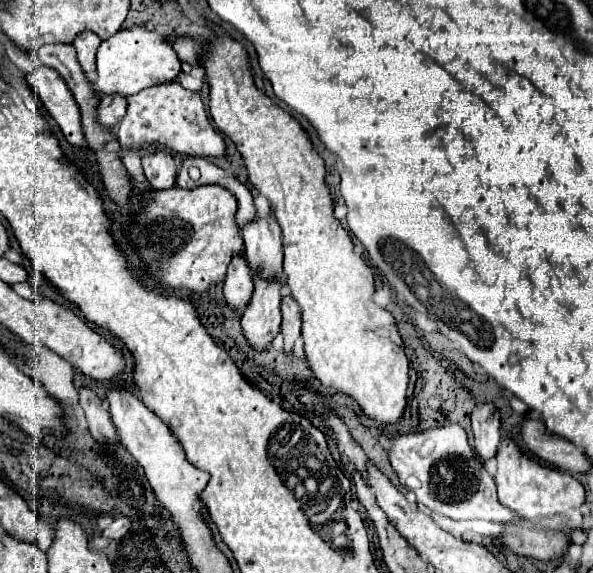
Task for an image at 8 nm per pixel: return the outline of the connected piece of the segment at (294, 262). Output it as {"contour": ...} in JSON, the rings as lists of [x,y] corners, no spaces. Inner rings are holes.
{"contour":[[[217,32],[217,38],[219,38],[217,50],[213,50],[209,58],[205,58],[207,62],[203,66],[211,86],[209,114],[217,124],[217,128],[235,142],[237,150],[245,160],[249,180],[259,190],[259,194],[263,194],[269,200],[269,206],[277,220],[273,222],[273,216],[253,220],[253,224],[241,230],[249,268],[253,274],[261,276],[267,282],[271,280],[285,282],[287,274],[287,286],[291,290],[291,296],[301,308],[301,324],[303,324],[301,336],[305,342],[307,364],[315,380],[319,380],[319,384],[329,394],[349,396],[355,402],[357,410],[365,414],[369,420],[397,426],[401,424],[407,404],[409,360],[403,352],[403,340],[397,332],[395,318],[373,302],[375,282],[371,268],[363,262],[361,256],[353,252],[353,242],[349,234],[343,230],[341,222],[333,216],[333,200],[329,188],[325,186],[325,164],[321,156],[313,150],[311,140],[301,128],[301,124],[255,88],[247,52],[243,50],[243,46],[231,40],[223,32]]]}

